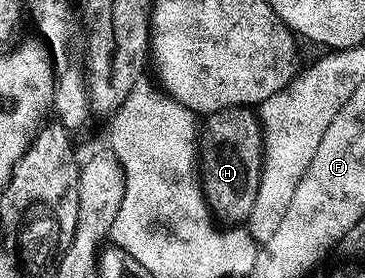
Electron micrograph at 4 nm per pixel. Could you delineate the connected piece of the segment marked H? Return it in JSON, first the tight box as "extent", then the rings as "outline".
{"extent":[199,107,261,225],"outline":[[[228,107],[204,116],[199,127],[199,178],[205,203],[218,224],[241,225],[255,205],[255,193],[261,180],[261,125],[256,114],[247,107]]]}

